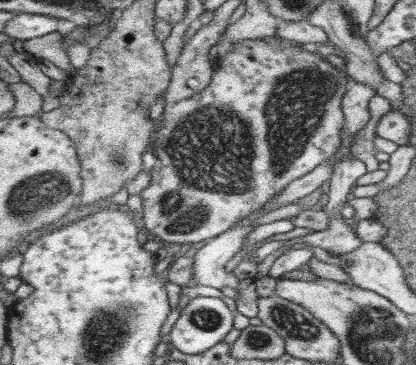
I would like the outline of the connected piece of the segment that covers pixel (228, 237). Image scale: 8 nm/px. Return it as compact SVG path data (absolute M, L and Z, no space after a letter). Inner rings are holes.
M244 222L227 233L216 236L198 251L195 255L195 285L239 289L241 281L234 279L234 275L226 271L226 263L230 263L234 255L242 250L247 235L256 228L249 224Z

